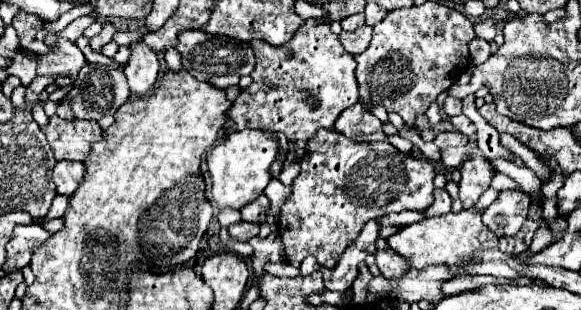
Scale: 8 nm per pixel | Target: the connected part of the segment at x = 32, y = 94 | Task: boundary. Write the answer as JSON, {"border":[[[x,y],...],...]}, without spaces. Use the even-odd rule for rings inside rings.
{"border":[[[38,75],[38,77],[26,87],[26,103],[34,103],[34,101],[38,99],[38,95],[44,91],[44,87],[48,87],[50,83],[54,83],[56,77],[58,77],[58,75],[54,75],[54,77],[40,77],[40,75]]]}

